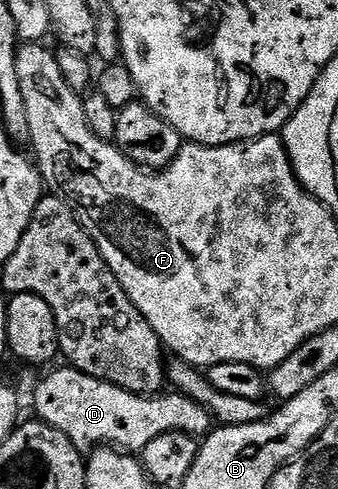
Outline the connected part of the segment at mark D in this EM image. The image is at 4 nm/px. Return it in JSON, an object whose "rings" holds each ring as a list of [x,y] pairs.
{"rings":[[[53,369],[34,389],[33,416],[46,425],[56,427],[56,431],[64,431],[64,435],[68,435],[70,442],[80,451],[90,451],[95,447],[141,451],[152,443],[152,439],[165,433],[191,433],[202,439],[211,432],[209,411],[183,393],[133,393],[112,383],[104,383],[92,375],[84,375],[84,371],[79,369]]]}

